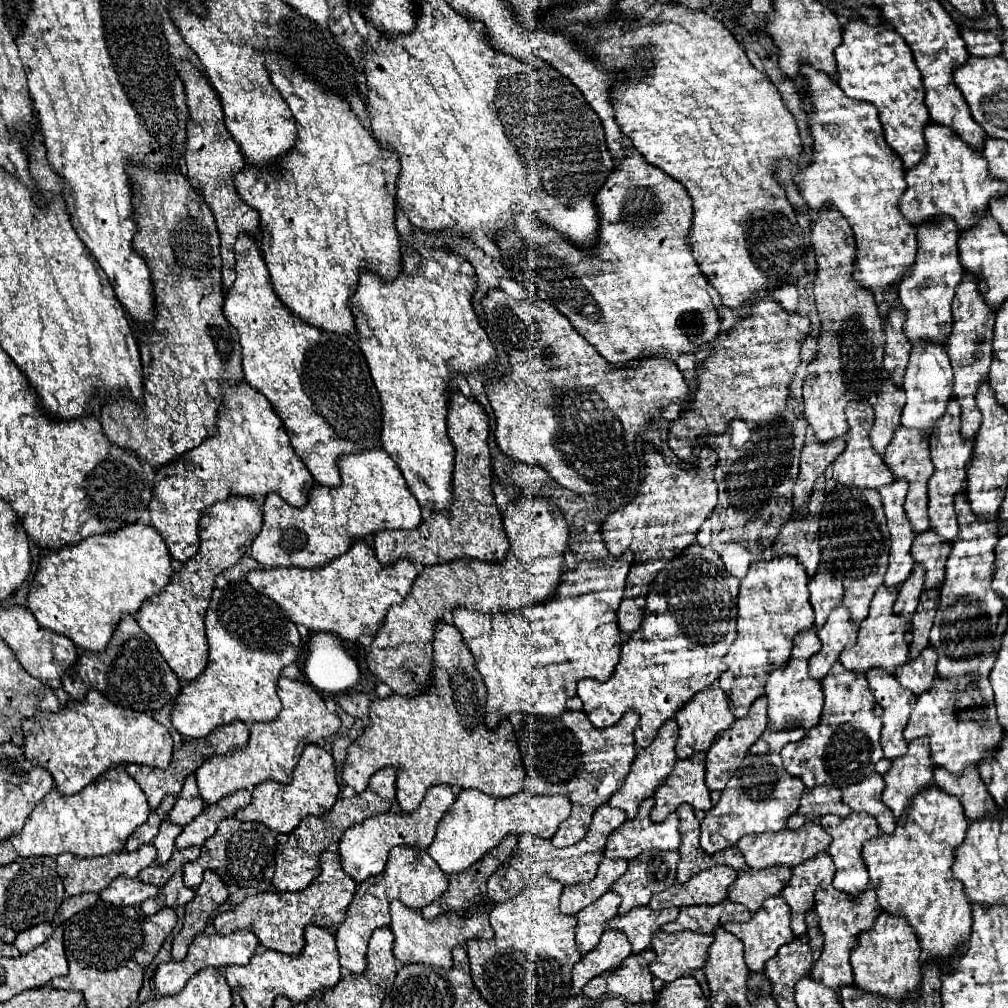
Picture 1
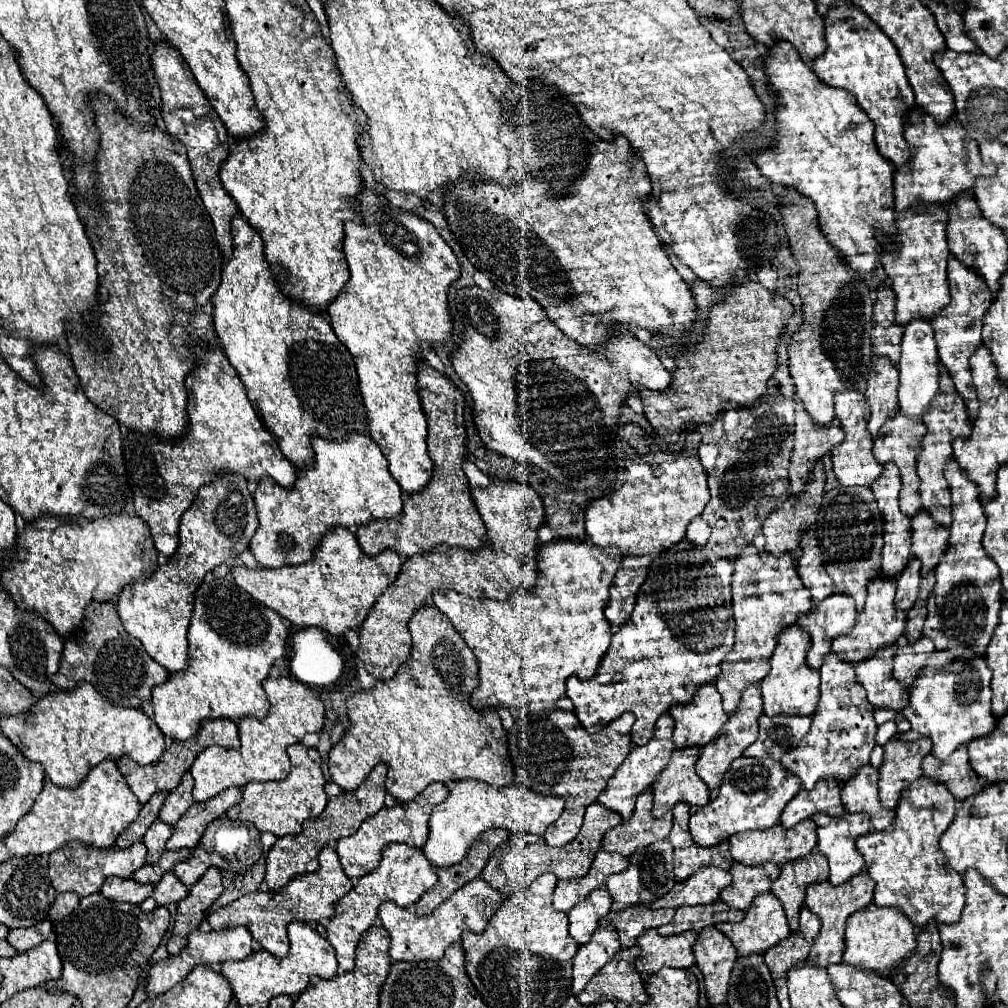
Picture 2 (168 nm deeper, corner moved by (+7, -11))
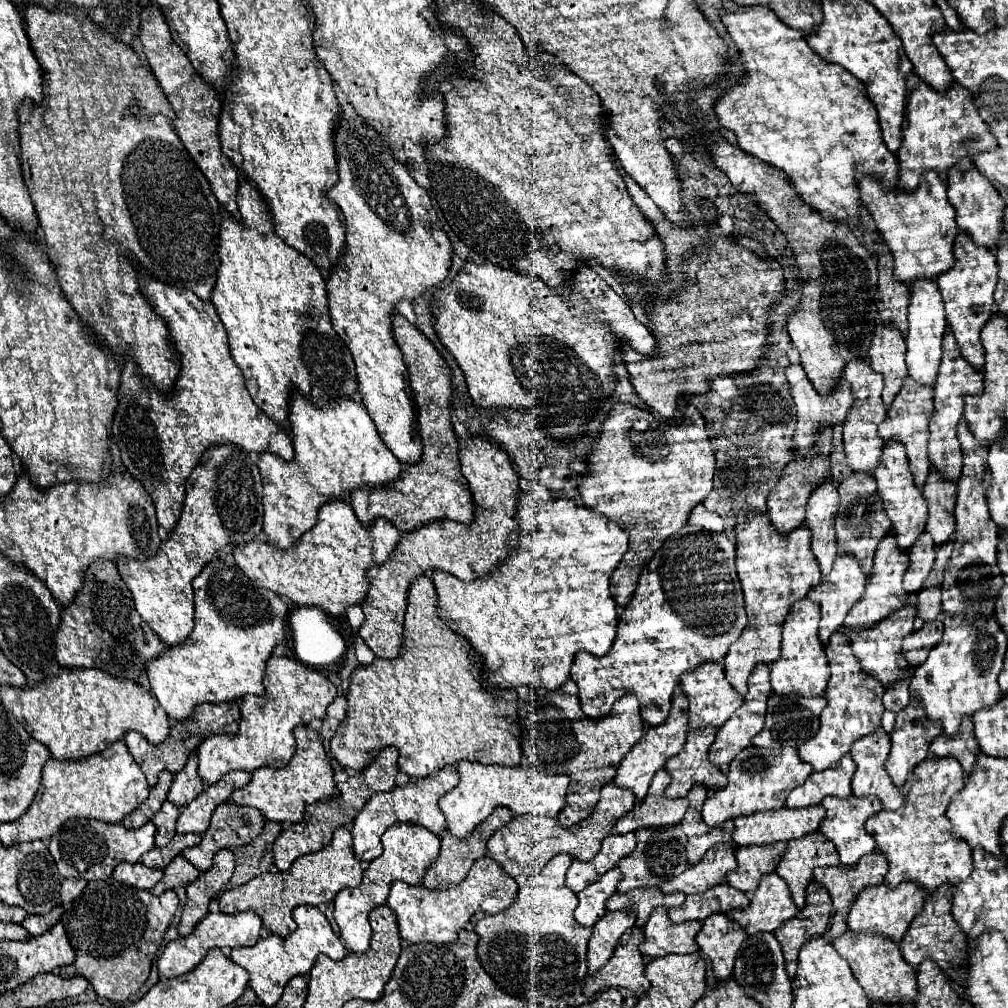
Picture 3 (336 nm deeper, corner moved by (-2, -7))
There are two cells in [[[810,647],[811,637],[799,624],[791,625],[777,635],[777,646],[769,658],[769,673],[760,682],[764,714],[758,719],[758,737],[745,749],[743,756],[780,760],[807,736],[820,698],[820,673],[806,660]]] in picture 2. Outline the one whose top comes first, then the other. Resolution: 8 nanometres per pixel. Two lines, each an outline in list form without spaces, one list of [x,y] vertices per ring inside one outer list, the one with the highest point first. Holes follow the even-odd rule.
[[[799,624],[787,627],[777,635],[777,646],[769,658],[770,670],[760,682],[763,712],[769,717],[780,714],[813,716],[820,698],[820,673],[806,660],[811,637]]]
[[[760,714],[758,737],[745,749],[743,756],[780,760],[784,753],[795,749],[803,737],[807,736],[811,723],[812,716],[780,714],[769,717]]]

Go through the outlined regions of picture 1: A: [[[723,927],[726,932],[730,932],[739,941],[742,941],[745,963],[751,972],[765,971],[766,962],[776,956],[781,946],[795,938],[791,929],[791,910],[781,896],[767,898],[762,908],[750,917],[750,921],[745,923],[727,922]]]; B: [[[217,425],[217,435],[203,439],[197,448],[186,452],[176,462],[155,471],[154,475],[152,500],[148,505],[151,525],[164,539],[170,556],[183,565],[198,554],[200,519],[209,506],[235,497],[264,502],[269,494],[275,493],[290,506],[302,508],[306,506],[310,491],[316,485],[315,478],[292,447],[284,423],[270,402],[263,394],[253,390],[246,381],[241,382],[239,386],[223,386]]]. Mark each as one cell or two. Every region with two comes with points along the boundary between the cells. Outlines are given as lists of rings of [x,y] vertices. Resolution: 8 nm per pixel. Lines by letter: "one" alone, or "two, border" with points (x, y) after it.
A: one
B: one

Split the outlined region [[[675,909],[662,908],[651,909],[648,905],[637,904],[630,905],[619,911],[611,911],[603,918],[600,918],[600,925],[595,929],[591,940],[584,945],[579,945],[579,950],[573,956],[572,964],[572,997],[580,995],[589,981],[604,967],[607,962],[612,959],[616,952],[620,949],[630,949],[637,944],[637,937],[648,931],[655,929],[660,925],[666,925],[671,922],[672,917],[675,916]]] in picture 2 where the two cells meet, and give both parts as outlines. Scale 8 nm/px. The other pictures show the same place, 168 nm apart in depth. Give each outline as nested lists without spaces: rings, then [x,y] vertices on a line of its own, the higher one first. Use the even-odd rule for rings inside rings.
[[[637,904],[630,905],[619,911],[611,911],[603,918],[600,918],[600,925],[612,924],[617,929],[620,947],[630,949],[637,944],[637,937],[648,931],[655,929],[660,925],[666,925],[671,922],[675,916],[675,909],[662,908],[651,909],[648,905]]]
[[[612,924],[599,925],[591,940],[579,945],[573,956],[572,964],[572,997],[580,995],[589,981],[612,959],[620,949],[617,929]]]

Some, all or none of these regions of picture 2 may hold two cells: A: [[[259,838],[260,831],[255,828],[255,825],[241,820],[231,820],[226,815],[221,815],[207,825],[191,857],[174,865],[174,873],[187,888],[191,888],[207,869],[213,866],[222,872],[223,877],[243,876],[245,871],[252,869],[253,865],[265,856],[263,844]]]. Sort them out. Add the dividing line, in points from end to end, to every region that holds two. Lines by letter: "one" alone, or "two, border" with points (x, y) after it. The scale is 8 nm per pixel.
A: one

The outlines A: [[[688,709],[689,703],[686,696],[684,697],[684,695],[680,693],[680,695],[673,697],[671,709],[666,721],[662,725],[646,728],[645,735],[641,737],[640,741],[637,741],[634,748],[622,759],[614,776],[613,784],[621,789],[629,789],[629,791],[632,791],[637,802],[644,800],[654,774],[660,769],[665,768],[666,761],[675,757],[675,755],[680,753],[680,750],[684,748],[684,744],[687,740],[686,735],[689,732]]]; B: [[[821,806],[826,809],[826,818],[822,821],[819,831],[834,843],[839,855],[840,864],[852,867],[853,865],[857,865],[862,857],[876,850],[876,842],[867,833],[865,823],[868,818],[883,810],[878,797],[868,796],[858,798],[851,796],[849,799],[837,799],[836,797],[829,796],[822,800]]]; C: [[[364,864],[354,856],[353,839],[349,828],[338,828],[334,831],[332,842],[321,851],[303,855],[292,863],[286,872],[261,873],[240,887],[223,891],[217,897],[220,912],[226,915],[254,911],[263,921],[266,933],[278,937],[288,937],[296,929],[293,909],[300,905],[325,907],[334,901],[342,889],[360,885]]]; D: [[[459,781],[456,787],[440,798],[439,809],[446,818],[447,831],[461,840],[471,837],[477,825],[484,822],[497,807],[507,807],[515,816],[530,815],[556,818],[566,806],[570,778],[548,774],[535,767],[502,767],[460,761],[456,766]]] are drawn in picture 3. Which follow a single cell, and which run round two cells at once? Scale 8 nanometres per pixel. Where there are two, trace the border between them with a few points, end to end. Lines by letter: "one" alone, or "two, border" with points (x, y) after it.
A: one
B: one
C: one
D: one

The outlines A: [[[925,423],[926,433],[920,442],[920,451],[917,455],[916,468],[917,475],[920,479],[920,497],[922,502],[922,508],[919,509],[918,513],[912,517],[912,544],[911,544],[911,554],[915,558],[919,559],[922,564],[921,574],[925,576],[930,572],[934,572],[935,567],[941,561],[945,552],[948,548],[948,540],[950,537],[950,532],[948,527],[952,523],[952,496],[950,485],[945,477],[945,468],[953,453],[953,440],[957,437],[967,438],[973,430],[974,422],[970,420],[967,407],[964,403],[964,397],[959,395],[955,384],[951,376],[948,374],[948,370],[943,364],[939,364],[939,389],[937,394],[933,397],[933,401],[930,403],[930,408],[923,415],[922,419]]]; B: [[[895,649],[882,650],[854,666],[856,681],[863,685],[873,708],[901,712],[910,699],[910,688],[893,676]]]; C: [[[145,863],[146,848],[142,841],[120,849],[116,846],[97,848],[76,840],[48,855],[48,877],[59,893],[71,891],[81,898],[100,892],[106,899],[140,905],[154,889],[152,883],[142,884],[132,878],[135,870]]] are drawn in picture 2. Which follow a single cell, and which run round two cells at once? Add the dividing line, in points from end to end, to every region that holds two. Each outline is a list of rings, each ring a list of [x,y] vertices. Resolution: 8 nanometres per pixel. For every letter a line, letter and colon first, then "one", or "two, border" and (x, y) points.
A: two, border (922, 508), (934, 519), (947, 528)
B: one
C: two, border (131, 878), (117, 875), (109, 876), (100, 886), (100, 891)

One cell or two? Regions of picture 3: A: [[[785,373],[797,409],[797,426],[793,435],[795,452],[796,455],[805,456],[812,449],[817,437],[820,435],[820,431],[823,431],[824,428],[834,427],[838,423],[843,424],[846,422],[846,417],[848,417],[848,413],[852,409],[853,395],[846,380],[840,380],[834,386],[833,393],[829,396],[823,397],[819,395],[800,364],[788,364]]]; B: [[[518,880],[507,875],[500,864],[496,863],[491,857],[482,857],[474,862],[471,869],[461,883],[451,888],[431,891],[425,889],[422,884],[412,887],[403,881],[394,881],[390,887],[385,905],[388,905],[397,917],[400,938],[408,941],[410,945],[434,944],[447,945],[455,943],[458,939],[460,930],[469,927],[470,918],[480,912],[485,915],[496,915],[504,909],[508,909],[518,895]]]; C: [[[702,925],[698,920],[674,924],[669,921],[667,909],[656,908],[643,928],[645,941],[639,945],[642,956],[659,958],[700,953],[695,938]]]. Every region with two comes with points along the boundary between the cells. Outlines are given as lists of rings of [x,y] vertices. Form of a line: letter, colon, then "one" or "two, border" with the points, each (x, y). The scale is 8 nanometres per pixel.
A: one
B: one
C: one

